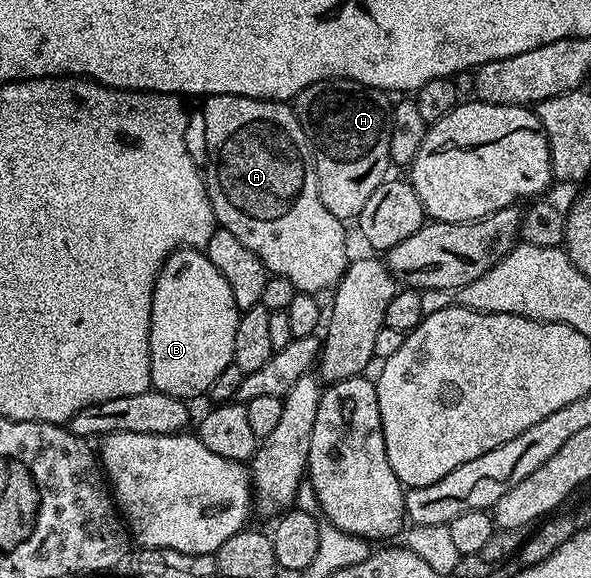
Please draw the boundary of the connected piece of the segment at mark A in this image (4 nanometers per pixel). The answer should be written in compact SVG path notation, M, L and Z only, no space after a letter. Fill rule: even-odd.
M210 95L204 100L205 103L205 163L203 159L203 178L205 181L205 192L209 194L213 216L216 217L220 230L232 233L247 249L251 249L259 257L259 261L269 275L287 277L291 285L295 285L301 293L322 293L336 288L337 282L341 280L341 274L351 262L349 247L345 244L346 224L336 219L323 205L317 188L317 174L313 168L313 151L309 147L307 137L299 125L296 113L292 106L281 101L270 101L268 99L248 99L238 95Z

